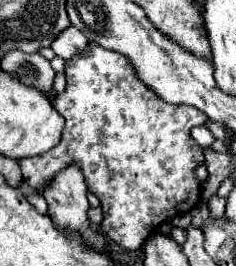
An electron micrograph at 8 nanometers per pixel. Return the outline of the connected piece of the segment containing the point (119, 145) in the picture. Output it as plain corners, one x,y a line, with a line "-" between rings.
89,44
85,52
65,62
67,88
53,98
53,108
65,118
61,142
45,154
19,160
23,180
43,192
47,184
67,164
79,166
87,188
101,200
103,222
101,230
125,250
139,250
145,240
167,220
177,214
187,214
201,200
201,184
195,180
195,168
205,162
203,148
191,138
189,130
201,126
207,116
191,106
175,106
159,100
133,72
131,64
117,52

